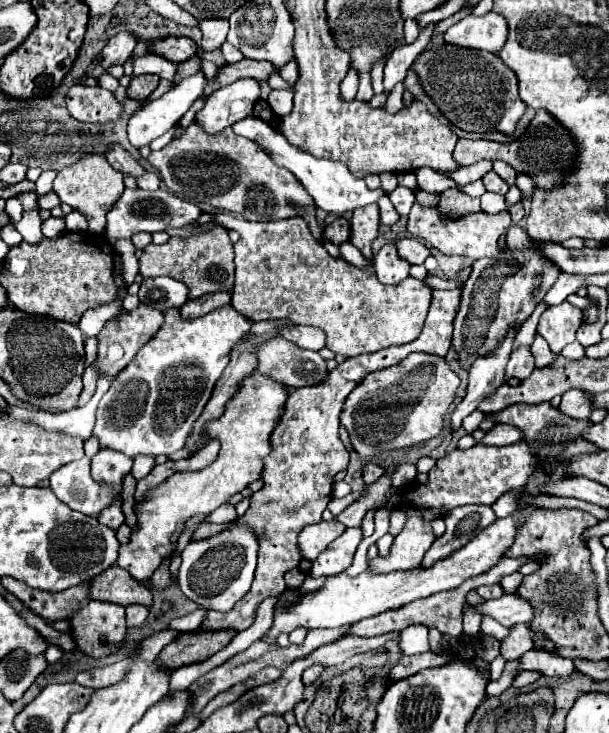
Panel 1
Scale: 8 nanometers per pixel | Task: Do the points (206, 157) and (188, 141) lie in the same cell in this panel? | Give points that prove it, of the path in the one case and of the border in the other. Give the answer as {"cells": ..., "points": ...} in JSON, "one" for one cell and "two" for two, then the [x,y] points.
{"cells":"one","points":[[196,151]]}

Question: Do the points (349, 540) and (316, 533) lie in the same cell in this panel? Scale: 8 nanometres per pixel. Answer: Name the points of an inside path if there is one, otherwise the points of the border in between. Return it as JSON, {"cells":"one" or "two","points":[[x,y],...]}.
{"cells":"two","points":[[312,563],[319,557],[321,552],[327,549],[327,546],[333,540],[336,540],[346,530],[346,527]]}

